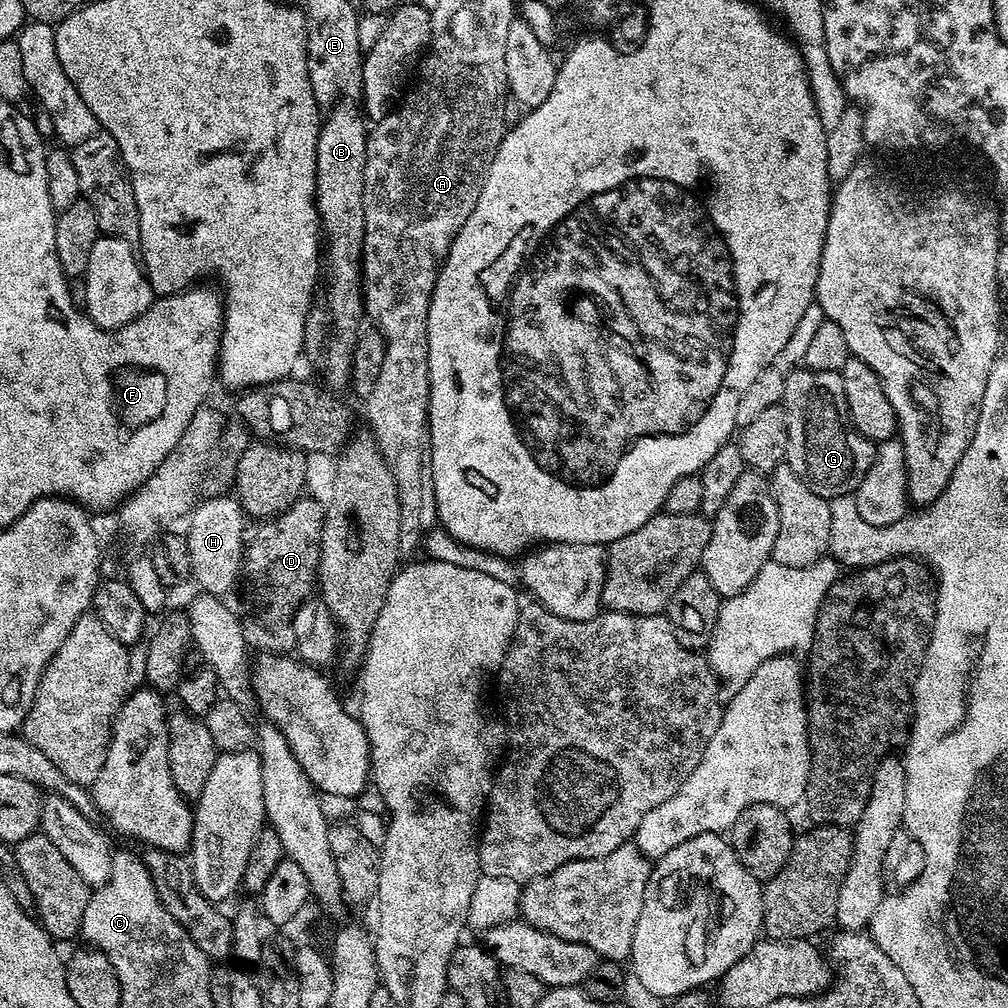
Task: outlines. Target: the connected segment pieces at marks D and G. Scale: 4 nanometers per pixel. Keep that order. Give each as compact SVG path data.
M301 498L285 512L261 523L256 537L247 541L242 568L246 580L248 576L248 609L242 612L242 623L244 643L249 649L268 648L264 650L288 654L297 647L298 632L296 636L292 619L318 584L324 510L321 501Z
M800 366L789 371L784 377L782 406L786 410L789 432L785 461L790 470L794 470L794 474L802 478L802 482L806 482L810 490L814 490L814 494L825 498L855 493L876 457L877 445L851 427L846 419L846 412L841 404L843 399L844 387L839 372L811 372L809 368Z

